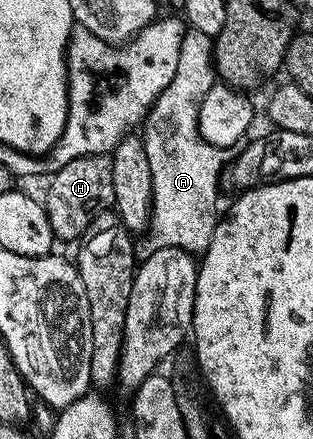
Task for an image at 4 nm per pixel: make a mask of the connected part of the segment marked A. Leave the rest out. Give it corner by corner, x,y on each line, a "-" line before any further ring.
186,28
183,35
183,47
179,47
179,67
175,67
175,79
163,87
159,99
155,99
149,114
143,122
143,140
147,147
147,159
151,159
151,181
153,183
153,214
149,220
147,238
150,250
163,247
179,247
194,255
204,254
211,243
211,235
219,220
217,213
217,184
223,181
223,170
227,165
224,148
209,145
200,135
197,120
200,105
215,82
213,68
214,38
203,35
203,31

